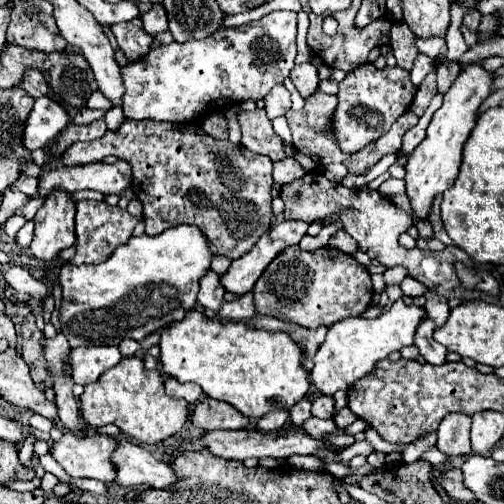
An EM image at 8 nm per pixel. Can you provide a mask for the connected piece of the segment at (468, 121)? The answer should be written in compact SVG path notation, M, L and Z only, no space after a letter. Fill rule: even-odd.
M481 63L467 65L459 73L459 77L451 85L451 89L445 93L441 109L435 111L435 115L427 127L427 137L409 155L409 161L405 165L405 171L407 171L407 175L405 175L407 191L405 193L411 201L411 209L417 219L427 219L433 199L437 195L443 195L449 187L453 187L457 173L459 173L459 165L461 165L463 145L475 125L479 105L483 103L483 99L487 99L491 95L491 83L493 83L493 77L489 71L485 71L481 67Z

